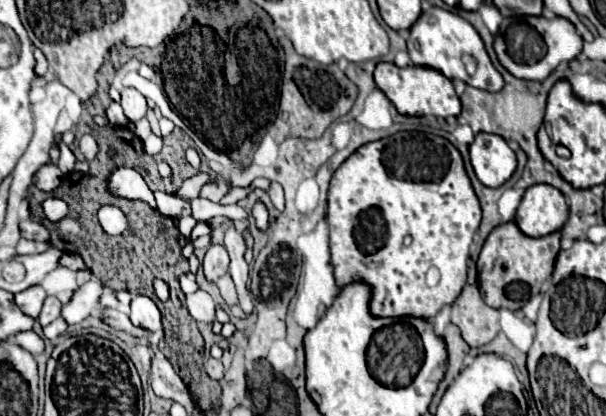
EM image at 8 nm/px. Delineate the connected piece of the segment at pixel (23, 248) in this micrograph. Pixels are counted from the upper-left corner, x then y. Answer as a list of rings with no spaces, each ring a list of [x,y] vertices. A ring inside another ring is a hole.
[[[20,239],[16,251],[18,251],[18,255],[28,255],[28,253],[40,253],[40,251],[44,251],[44,247],[46,247],[44,243],[36,243],[36,241],[28,241],[28,239]]]

